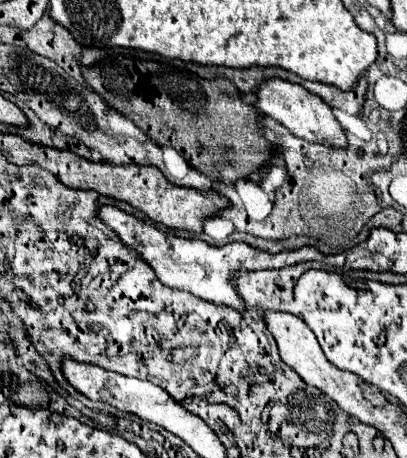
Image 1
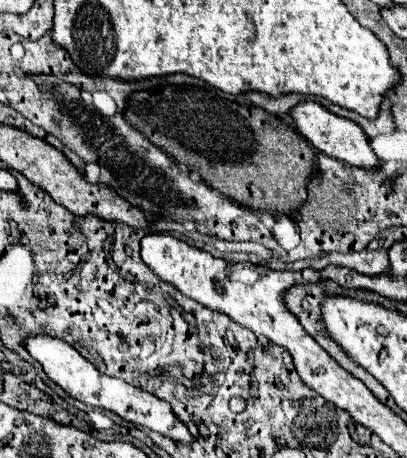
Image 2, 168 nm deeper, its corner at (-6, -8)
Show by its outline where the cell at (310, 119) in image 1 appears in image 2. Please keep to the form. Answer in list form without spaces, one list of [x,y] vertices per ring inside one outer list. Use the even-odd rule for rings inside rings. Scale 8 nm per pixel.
[[[300,102],[292,112],[290,116],[294,118],[296,122],[296,130],[322,154],[330,156],[330,158],[336,158],[336,160],[342,160],[350,166],[356,166],[356,168],[364,168],[364,170],[374,170],[380,166],[380,160],[378,156],[374,154],[374,150],[370,148],[370,138],[364,134],[364,130],[354,124],[352,120],[346,120],[346,118],[340,118],[332,112],[328,112],[326,108],[322,108],[318,102]]]

